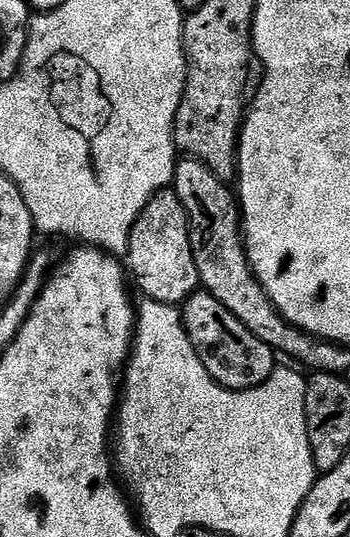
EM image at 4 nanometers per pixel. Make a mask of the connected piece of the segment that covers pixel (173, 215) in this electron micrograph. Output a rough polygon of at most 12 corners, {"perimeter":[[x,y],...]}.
{"perimeter":[[156,192],[131,230],[140,295],[181,306],[198,291],[187,210]]}

